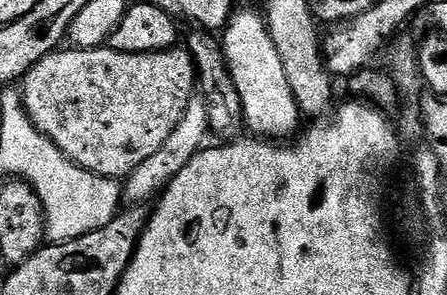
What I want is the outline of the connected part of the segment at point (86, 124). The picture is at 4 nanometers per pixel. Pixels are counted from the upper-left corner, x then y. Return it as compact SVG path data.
M62 47L49 53L20 82L22 108L32 124L72 163L101 177L124 179L144 159L156 155L172 135L196 89L196 70L189 48L175 47L162 53L121 53L109 47Z

